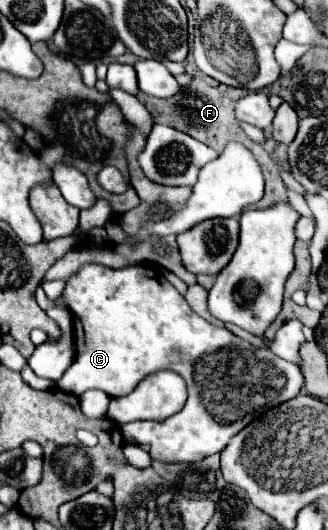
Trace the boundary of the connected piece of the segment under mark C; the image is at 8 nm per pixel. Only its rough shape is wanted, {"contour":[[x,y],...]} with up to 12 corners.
{"contour":[[81,267],[61,391],[185,407],[119,429],[197,463],[301,393],[301,367],[199,317],[163,269]]}

